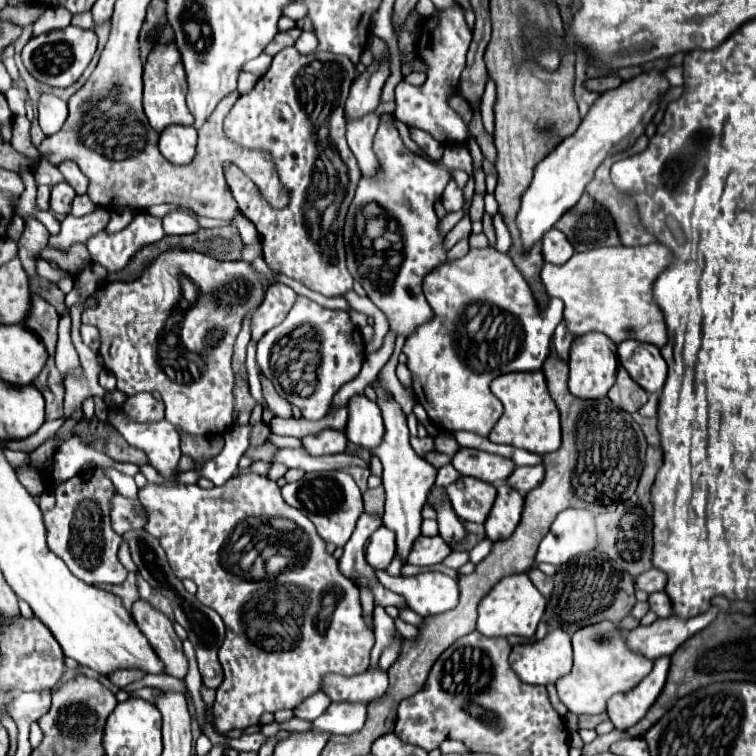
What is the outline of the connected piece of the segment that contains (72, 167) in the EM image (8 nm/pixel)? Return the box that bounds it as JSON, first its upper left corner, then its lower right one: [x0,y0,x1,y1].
[58,161,88,195]

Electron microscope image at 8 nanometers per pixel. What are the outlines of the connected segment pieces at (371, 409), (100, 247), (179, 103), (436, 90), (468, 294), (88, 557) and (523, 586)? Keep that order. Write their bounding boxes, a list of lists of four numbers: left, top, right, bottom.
[[346,395,386,451],[86,213,162,273],[144,45,194,133],[394,3,472,145],[404,247,564,435],[44,471,128,585],[476,573,546,637]]

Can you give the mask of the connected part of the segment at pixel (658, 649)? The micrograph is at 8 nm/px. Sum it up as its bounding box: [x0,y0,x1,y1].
[626,607,718,659]

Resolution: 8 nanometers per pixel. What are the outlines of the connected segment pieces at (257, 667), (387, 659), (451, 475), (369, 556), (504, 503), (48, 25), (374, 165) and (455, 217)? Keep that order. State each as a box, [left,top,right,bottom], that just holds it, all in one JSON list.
[[108,409,374,733],[380,635,402,669],[436,467,458,487],[366,527,396,569],[484,483,524,541],[32,7,72,37],[348,113,380,175],[439,209,464,236]]

